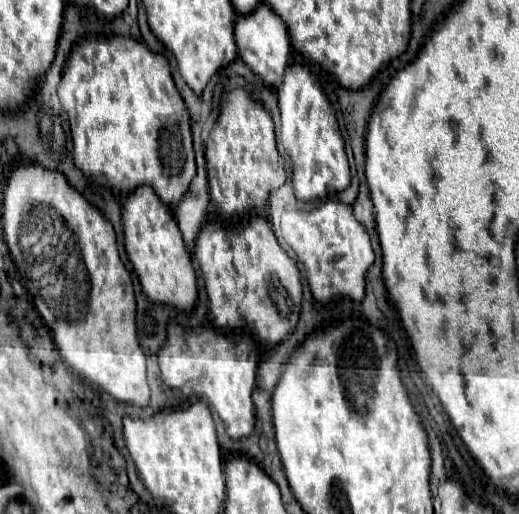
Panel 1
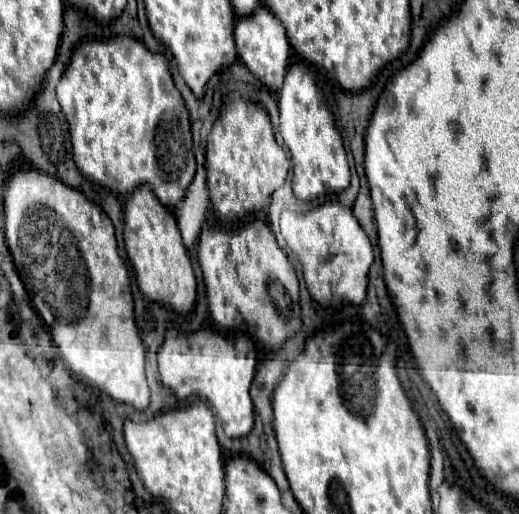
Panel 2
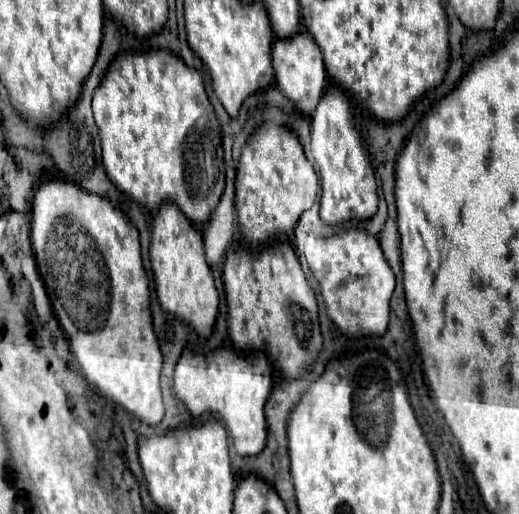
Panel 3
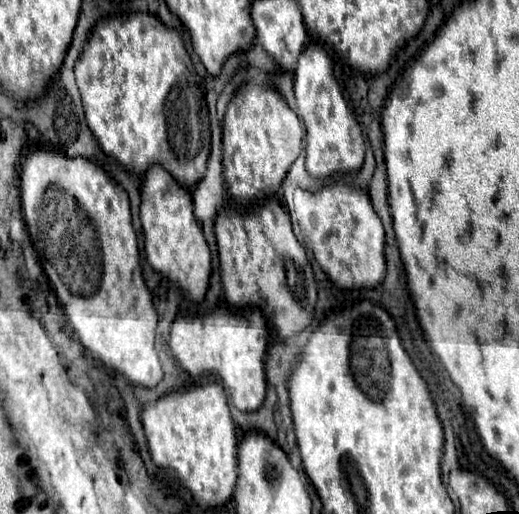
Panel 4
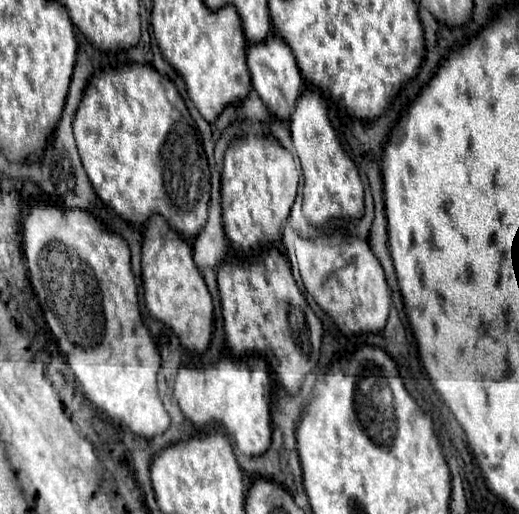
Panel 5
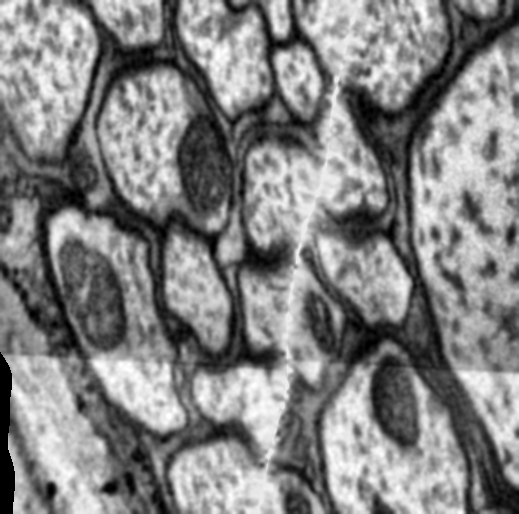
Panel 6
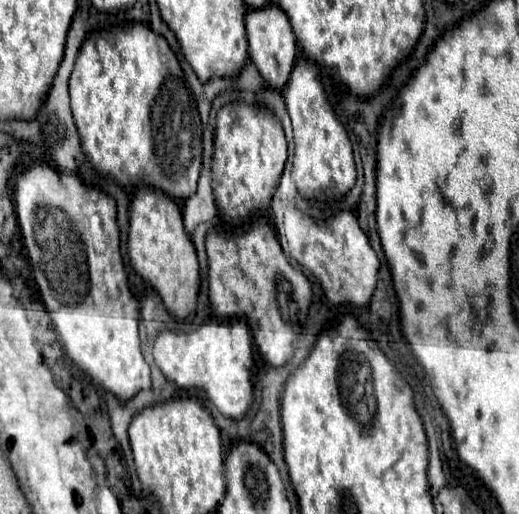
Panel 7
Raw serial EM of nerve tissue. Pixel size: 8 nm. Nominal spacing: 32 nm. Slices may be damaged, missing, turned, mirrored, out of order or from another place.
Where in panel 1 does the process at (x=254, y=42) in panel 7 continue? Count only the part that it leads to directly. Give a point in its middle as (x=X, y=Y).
(x=263, y=43)

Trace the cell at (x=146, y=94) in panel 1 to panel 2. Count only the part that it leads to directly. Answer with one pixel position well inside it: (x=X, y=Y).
(x=116, y=93)

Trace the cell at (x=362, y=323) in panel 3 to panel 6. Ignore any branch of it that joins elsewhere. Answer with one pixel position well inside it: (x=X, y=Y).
(x=370, y=273)

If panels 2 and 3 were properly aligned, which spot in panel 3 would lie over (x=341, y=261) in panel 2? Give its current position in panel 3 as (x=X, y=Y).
(x=364, y=288)

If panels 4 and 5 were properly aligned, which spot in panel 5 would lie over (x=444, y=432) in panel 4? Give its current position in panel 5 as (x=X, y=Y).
(x=451, y=473)

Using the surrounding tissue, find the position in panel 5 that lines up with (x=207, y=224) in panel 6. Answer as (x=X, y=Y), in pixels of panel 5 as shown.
(x=186, y=225)

